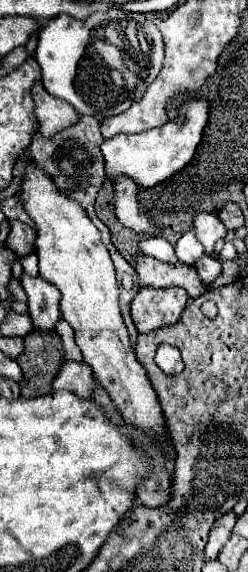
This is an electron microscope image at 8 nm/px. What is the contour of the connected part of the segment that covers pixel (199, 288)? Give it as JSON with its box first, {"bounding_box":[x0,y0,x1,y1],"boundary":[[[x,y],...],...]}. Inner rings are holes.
{"bounding_box":[135,255,205,297],"boundary":[[[137,255],[135,257],[135,271],[139,277],[141,287],[183,287],[189,297],[199,297],[205,293],[205,287],[197,275],[197,271],[189,265],[171,265],[157,261],[147,255]],[[153,269],[153,273],[151,273]]]}

